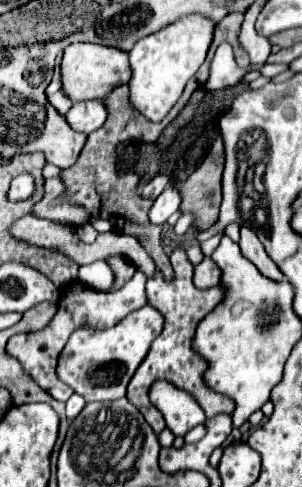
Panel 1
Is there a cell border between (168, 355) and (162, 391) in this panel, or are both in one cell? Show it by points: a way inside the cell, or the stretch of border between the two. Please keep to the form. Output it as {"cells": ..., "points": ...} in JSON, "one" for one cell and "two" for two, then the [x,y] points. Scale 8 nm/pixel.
{"cells":"two","points":[[165,427],[162,413],[149,399],[149,389],[151,389],[151,385],[155,381],[165,380],[171,382],[176,388],[189,392],[200,405]]}

